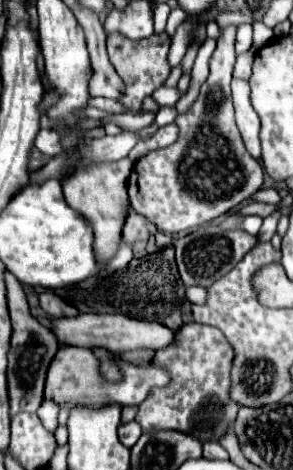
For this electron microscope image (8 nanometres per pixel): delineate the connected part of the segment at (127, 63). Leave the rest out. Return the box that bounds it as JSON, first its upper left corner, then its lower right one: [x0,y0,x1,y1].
[107,34,171,112]

